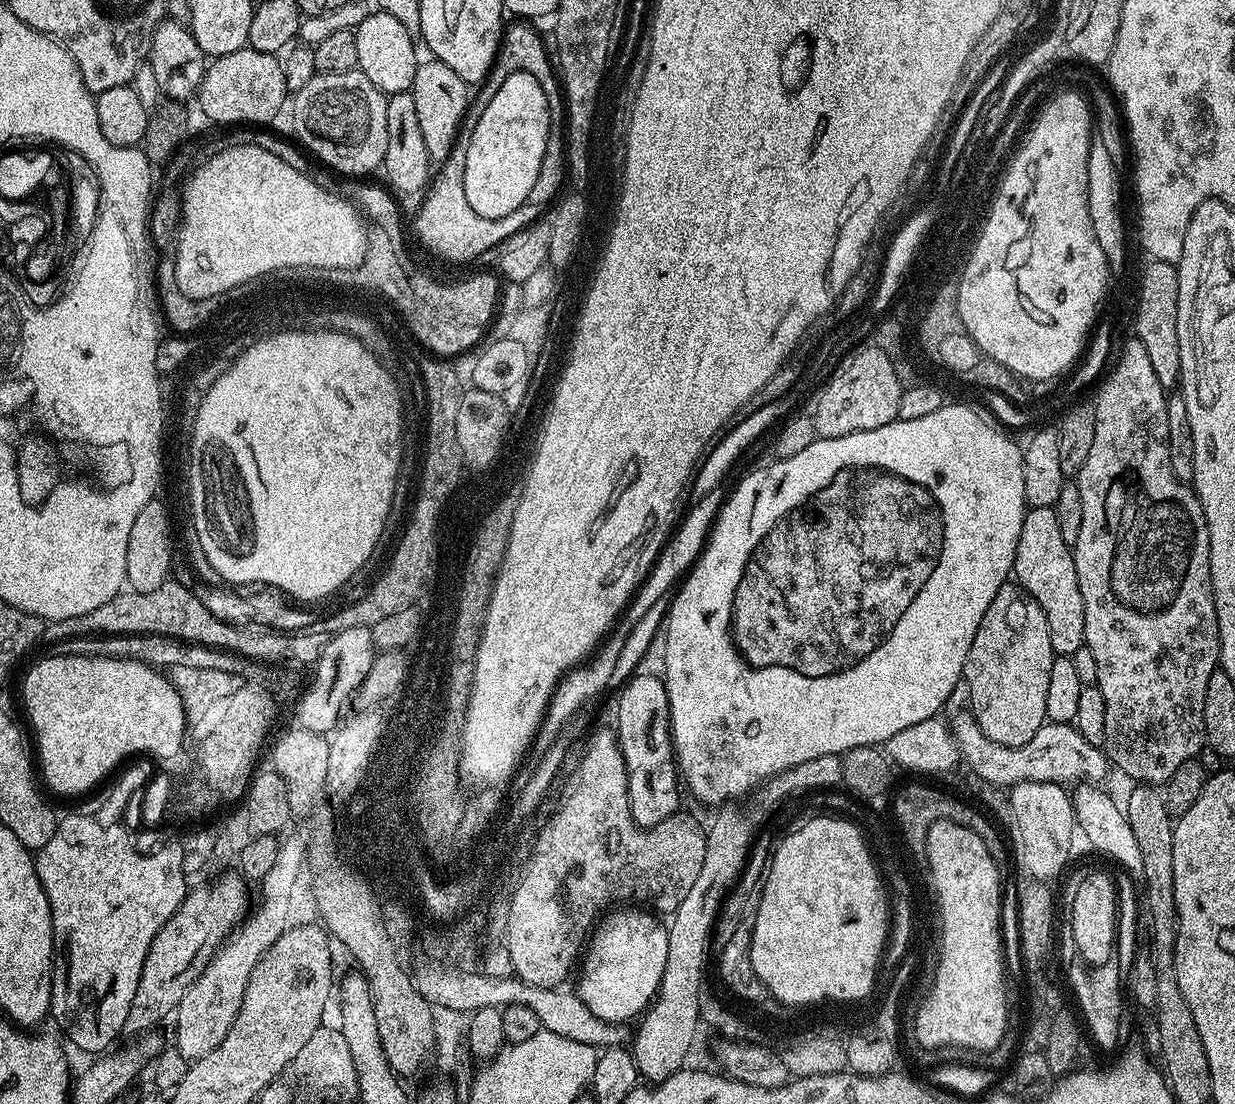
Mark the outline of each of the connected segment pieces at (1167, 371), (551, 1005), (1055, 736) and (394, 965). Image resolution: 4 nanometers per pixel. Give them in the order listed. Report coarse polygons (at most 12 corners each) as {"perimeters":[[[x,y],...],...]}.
{"perimeters":[[[1149,259],[1135,339],[1165,390],[1179,385],[1178,267]],[[514,975],[512,1004],[543,1031],[603,1050],[634,1032],[590,1014],[575,991],[530,986]],[[971,711],[950,731],[985,785],[1099,781],[1106,757],[1072,724],[1045,722],[1011,748]],[[322,875],[321,925],[370,974],[383,1054],[399,1077],[438,1039],[433,1005],[400,972],[367,885]]]}

